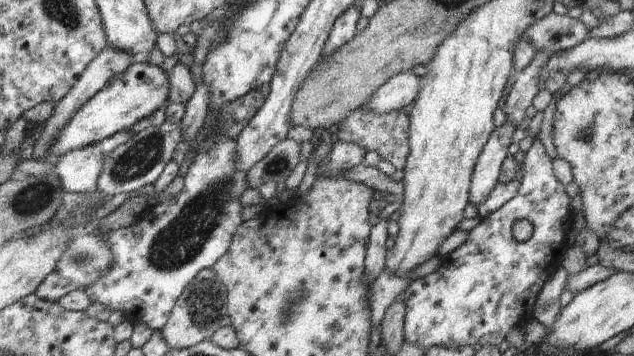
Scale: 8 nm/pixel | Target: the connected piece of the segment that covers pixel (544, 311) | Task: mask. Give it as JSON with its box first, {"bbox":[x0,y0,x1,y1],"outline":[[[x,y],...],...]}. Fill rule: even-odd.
{"bbox":[530,266,568,328],"outline":[[[560,266],[546,280],[538,294],[534,309],[530,318],[537,318],[545,328],[549,328],[559,316],[560,294],[566,286],[568,272]]]}

